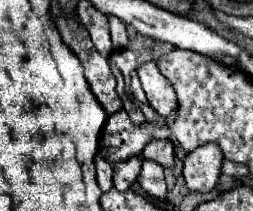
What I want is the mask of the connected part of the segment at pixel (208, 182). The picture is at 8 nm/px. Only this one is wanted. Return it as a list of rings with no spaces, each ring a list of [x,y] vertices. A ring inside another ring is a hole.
[[[207,143],[187,153],[183,161],[183,179],[189,191],[207,193],[217,185],[221,173],[221,149],[215,143]]]

